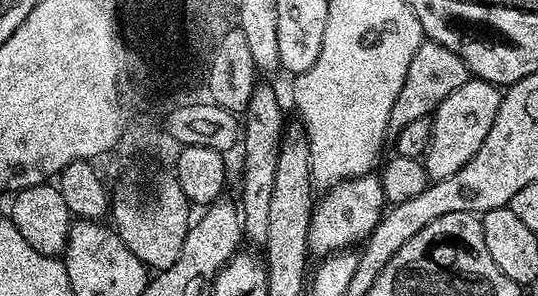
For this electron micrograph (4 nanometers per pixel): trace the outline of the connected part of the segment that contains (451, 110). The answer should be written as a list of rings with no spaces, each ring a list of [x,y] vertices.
[[[473,76],[467,77],[466,82],[452,92],[452,96],[444,96],[430,118],[432,136],[424,159],[429,178],[435,182],[444,180],[452,176],[452,172],[460,172],[460,168],[476,156],[480,144],[484,144],[484,136],[488,136],[492,128],[492,120],[496,120],[496,108],[500,108],[502,96],[503,91],[499,87]]]

